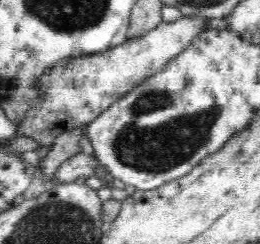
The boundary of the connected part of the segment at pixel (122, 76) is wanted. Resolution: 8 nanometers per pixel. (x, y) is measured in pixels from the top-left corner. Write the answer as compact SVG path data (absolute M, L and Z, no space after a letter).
M185 16L175 20L175 22L161 23L154 28L143 39L123 42L111 50L88 56L88 58L71 59L69 62L63 62L57 66L51 75L43 80L44 88L47 89L47 95L44 96L44 102L40 104L40 110L27 114L27 119L20 124L16 132L21 136L34 138L42 145L43 151L51 146L53 138L65 130L71 130L83 122L90 123L95 120L109 105L118 98L125 96L127 92L137 84L141 84L146 76L151 76L159 72L174 58L177 58L183 51L187 51L193 43L200 40L200 36L211 30L209 20L213 18L205 16Z

